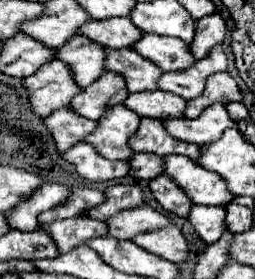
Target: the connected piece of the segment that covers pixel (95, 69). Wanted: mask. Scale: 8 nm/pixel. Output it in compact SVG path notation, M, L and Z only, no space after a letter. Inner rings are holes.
M83 35L69 39L63 47L57 49L57 59L69 63L77 85L87 87L105 73L105 47L89 43Z

